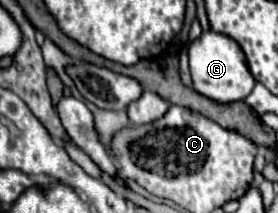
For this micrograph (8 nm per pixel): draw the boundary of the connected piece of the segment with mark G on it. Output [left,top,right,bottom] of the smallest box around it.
[189,31,255,103]

